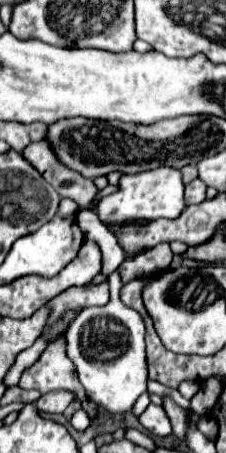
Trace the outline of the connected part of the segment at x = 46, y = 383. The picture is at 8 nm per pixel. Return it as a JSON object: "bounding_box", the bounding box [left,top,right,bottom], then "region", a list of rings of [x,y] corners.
{"bounding_box":[21,332,95,418],"region":[[[63,332],[47,342],[47,348],[33,366],[23,370],[21,386],[25,390],[39,390],[41,394],[47,394],[51,390],[73,390],[77,398],[83,402],[87,414],[91,418],[95,414],[95,404],[89,402],[89,398],[85,396],[77,372],[73,368],[73,362],[67,358]]]}

